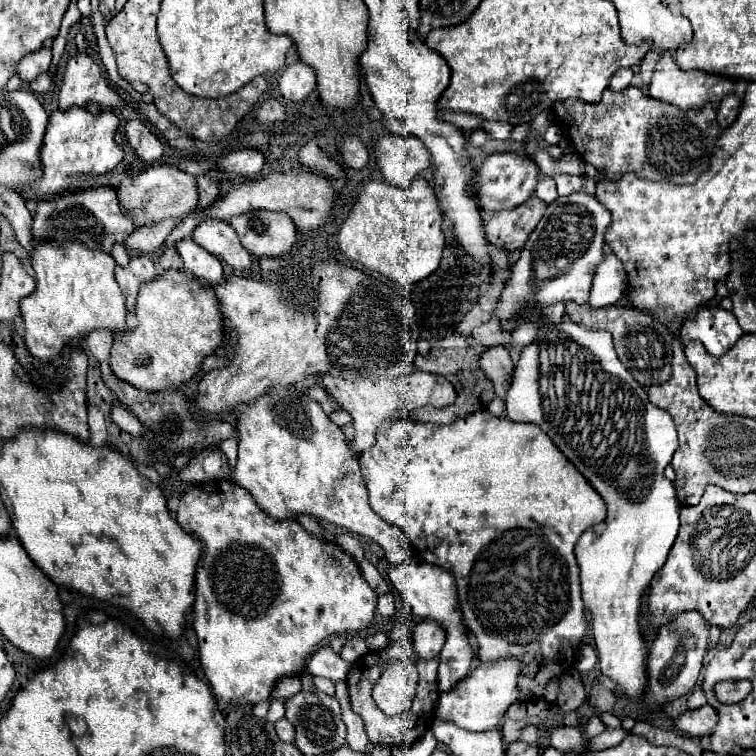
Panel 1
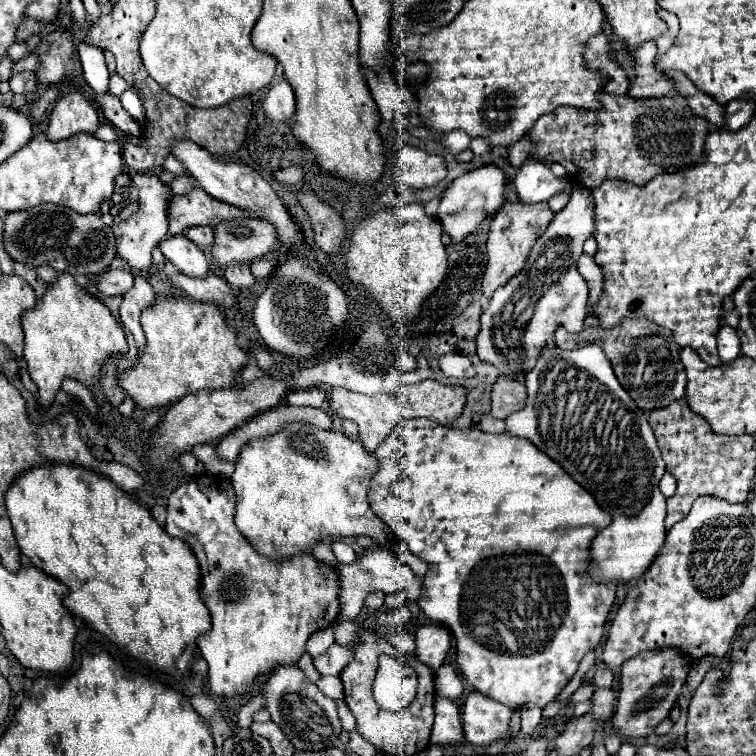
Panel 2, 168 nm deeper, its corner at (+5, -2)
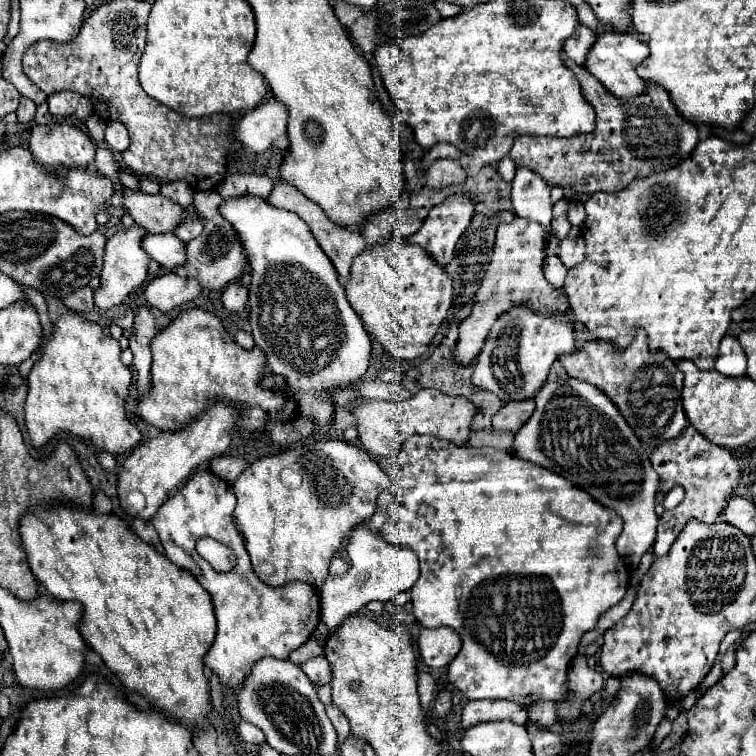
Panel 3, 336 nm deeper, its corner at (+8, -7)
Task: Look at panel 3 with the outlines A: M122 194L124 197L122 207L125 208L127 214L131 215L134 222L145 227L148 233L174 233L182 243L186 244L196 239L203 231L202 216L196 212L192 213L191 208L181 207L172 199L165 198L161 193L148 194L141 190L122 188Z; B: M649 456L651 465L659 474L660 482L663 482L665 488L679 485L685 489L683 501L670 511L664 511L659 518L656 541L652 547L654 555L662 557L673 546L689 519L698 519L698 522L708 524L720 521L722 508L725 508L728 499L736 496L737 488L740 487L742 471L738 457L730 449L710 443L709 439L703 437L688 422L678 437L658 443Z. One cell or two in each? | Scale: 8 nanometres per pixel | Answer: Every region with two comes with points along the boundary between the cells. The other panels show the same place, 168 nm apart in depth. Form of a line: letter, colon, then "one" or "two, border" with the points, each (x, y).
A: two, border (201, 220), (195, 215), (190, 214), (174, 232)
B: one

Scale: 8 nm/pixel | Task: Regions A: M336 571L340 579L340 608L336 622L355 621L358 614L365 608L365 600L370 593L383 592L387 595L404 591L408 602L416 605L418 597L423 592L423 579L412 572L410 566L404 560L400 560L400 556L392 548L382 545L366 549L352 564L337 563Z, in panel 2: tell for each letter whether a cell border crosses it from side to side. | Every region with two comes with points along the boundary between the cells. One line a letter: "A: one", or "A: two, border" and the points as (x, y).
A: one

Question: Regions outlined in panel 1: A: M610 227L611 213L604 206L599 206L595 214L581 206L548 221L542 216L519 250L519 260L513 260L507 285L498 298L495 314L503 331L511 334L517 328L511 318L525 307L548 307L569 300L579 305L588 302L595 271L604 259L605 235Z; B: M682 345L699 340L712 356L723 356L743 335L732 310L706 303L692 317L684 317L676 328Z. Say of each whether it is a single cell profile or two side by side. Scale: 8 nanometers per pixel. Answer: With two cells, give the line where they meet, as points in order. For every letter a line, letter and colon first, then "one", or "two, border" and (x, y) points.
A: one
B: one

